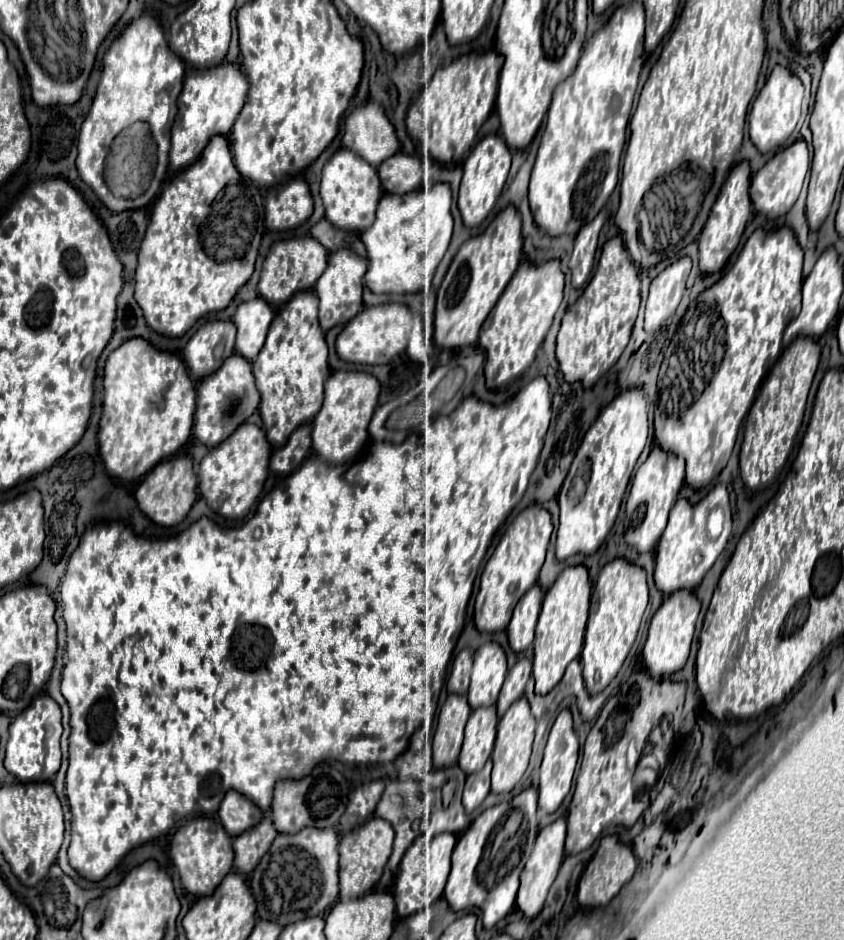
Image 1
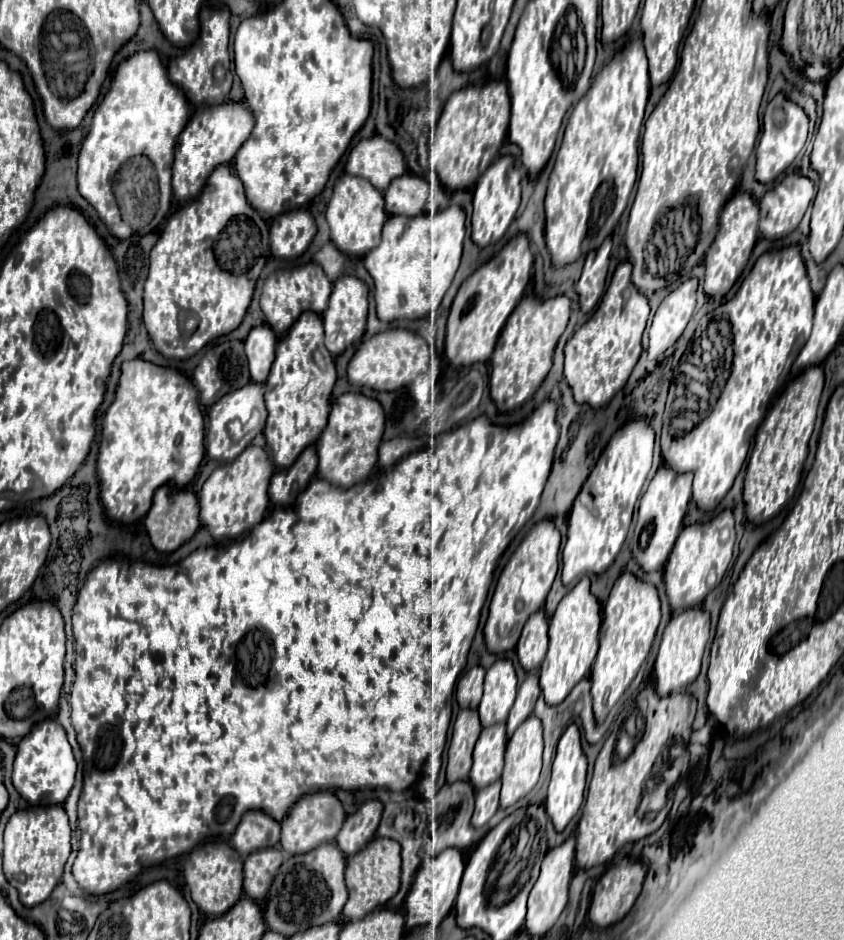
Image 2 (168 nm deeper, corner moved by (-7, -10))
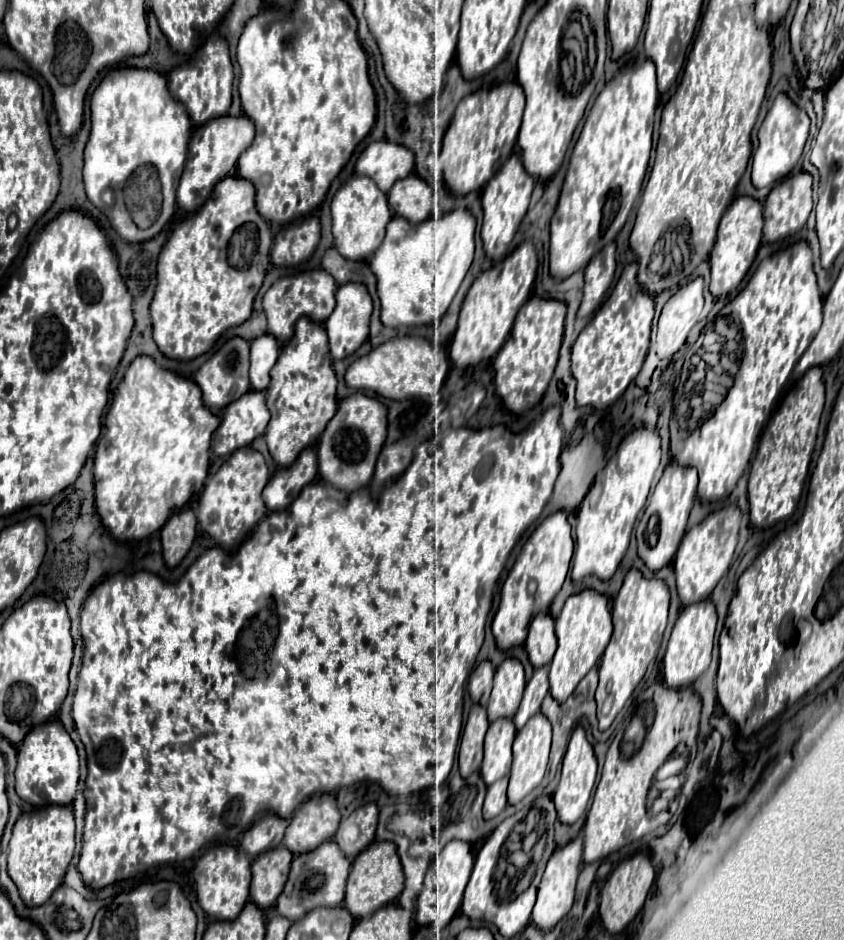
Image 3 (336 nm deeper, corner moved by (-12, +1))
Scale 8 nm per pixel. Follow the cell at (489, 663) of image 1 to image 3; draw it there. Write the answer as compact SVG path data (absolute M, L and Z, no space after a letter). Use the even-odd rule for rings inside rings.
M505 659L495 673L495 685L487 705L489 721L493 723L499 717L513 719L513 715L519 709L523 689L525 689L523 665L517 659Z

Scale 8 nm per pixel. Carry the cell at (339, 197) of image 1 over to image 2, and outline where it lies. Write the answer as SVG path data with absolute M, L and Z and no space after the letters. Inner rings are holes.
M342 174L336 180L332 198L328 202L326 220L330 224L330 238L338 250L350 252L356 256L370 252L374 246L380 244L380 234L382 234L382 226L386 218L388 214L384 210L382 192L378 192L378 188L374 188L366 178Z

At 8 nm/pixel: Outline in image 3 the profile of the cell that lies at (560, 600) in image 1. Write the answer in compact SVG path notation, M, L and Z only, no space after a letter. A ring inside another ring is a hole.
M583 591L583 593L571 595L565 601L563 611L555 621L555 635L557 635L559 647L549 667L551 695L557 703L567 701L567 697L575 691L575 687L587 675L587 671L599 663L611 639L611 633L613 633L611 609L609 609L609 599L605 595L599 595L597 591Z

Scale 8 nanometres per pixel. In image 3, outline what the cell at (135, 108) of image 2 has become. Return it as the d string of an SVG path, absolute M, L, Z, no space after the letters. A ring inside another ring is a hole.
M118 67L113 68L97 85L91 99L91 113L93 127L89 143L85 147L83 167L87 199L107 215L111 227L119 233L119 237L129 243L149 241L175 213L175 189L183 173L191 137L191 121L187 117L187 111L179 101L171 97L163 75L147 69ZM139 165L153 165L157 169L163 191L163 211L159 215L159 221L155 221L145 231L137 225L131 225L129 211L123 203L123 185Z

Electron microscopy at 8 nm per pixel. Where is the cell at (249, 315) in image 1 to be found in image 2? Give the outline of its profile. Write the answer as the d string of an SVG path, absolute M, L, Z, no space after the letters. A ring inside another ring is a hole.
M266 322L252 328L248 332L248 338L244 340L244 352L250 364L250 376L258 384L266 382L270 374L274 362L274 346L276 346L276 334Z

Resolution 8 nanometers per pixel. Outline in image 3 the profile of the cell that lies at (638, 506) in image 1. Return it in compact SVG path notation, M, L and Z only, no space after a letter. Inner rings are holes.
M671 461L663 477L659 479L649 505L641 517L641 523L637 527L637 543L639 543L639 557L645 561L645 565L651 571L659 571L661 567L669 565L677 553L677 547L685 535L689 511L695 503L695 491L697 491L697 469L695 467L681 467L675 461Z

